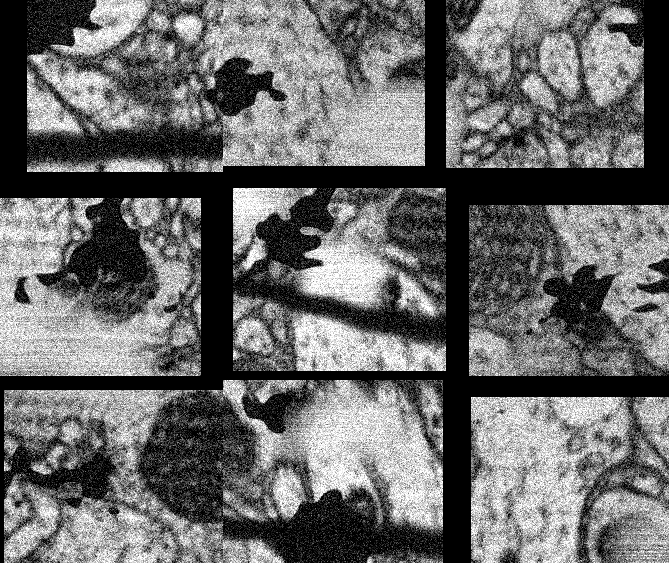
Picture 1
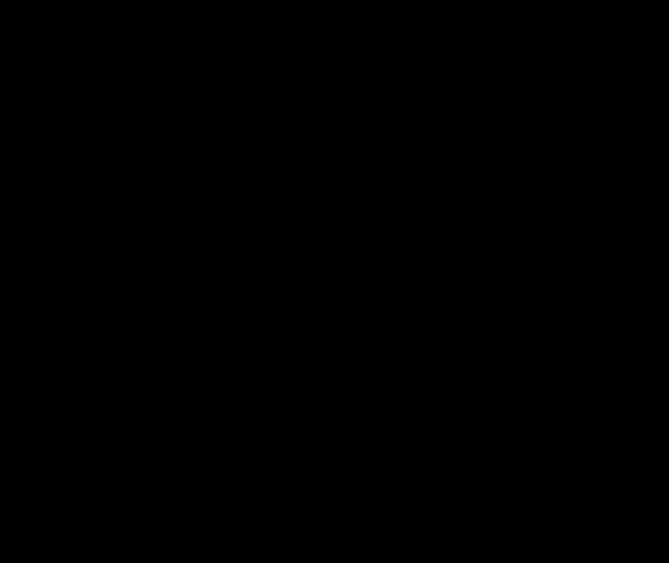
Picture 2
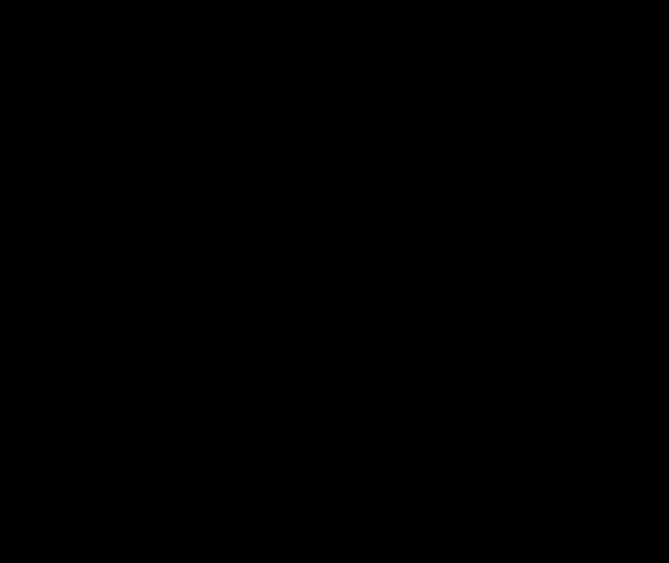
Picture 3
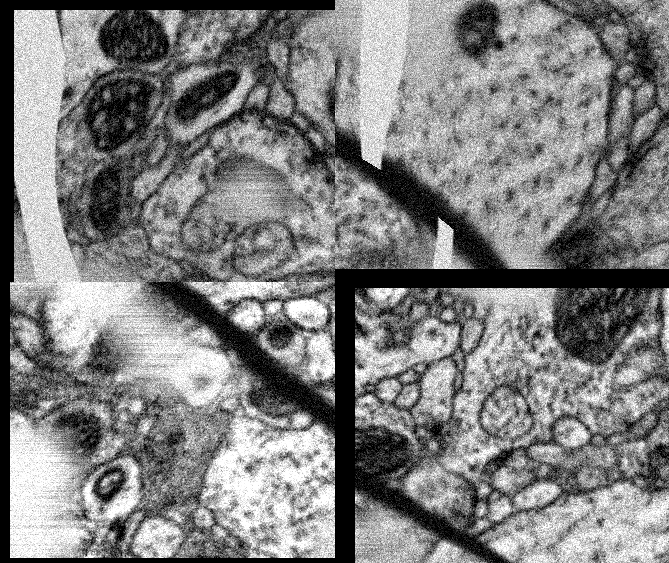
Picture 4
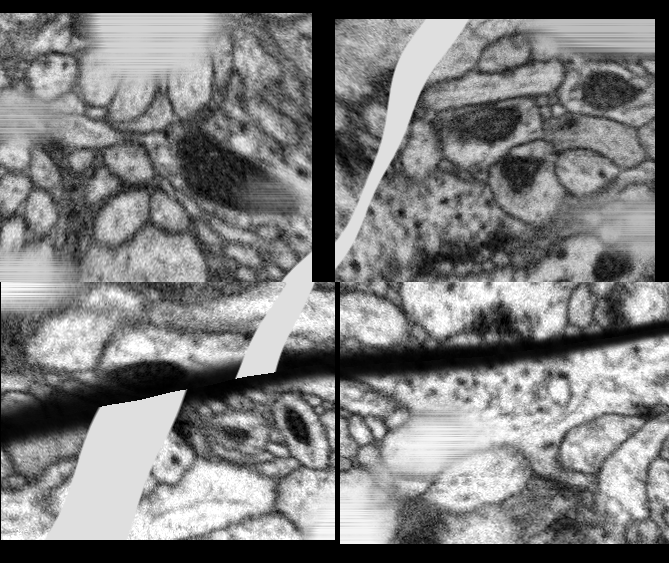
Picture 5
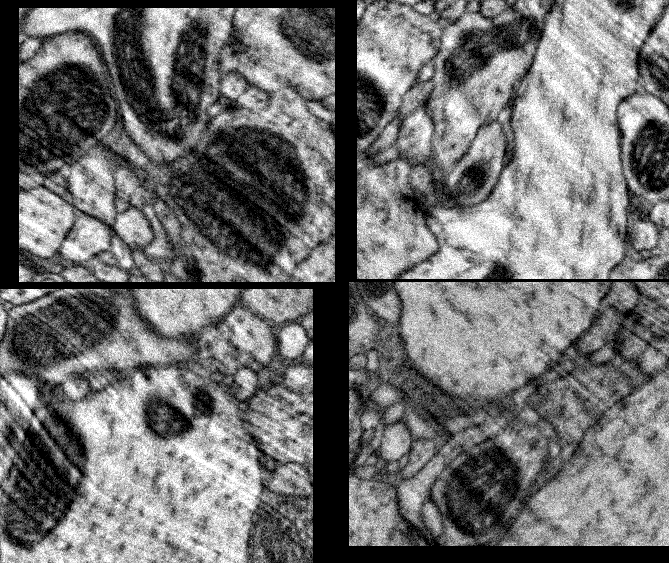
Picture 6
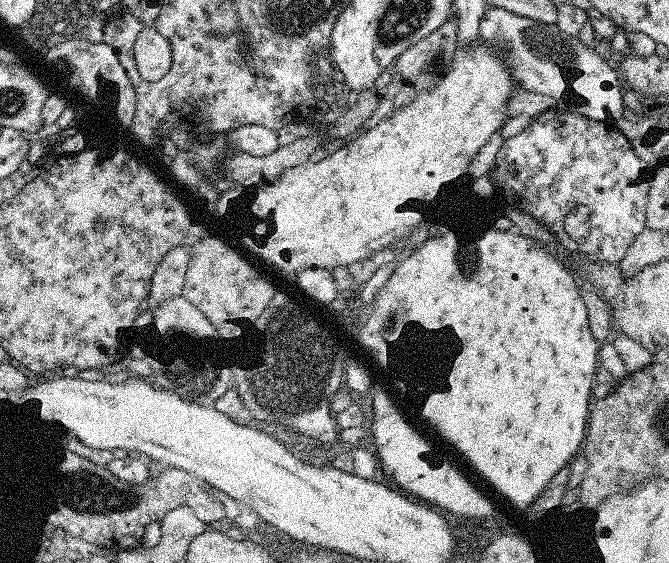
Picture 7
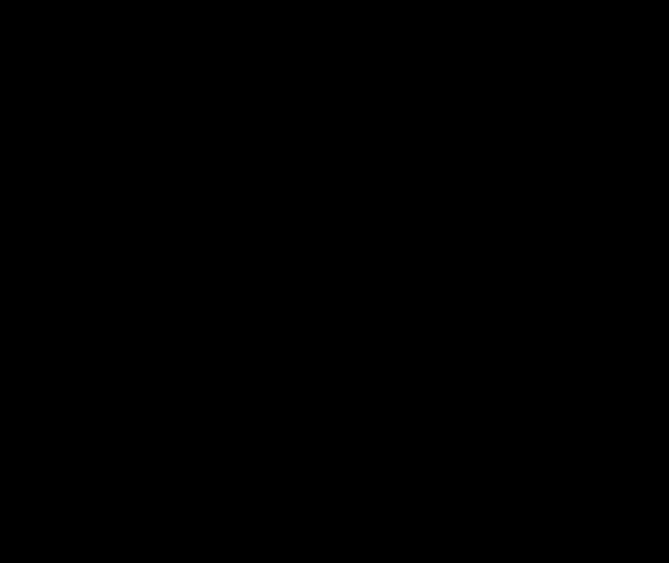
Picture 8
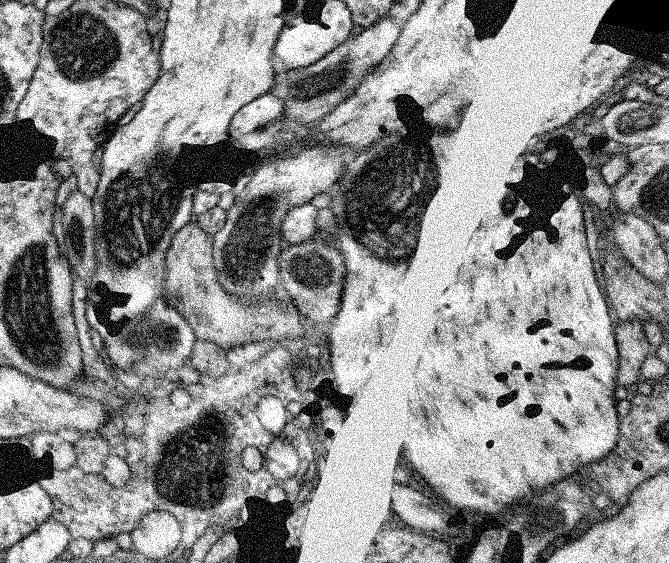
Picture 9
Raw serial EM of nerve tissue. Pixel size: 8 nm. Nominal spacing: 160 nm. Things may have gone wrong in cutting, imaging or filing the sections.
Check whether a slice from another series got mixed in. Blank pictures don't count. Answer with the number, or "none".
5

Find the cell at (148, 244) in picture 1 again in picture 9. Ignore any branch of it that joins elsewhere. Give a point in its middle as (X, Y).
(193, 289)

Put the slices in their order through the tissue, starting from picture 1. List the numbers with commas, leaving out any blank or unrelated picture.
1, 6, 9, 7, 4

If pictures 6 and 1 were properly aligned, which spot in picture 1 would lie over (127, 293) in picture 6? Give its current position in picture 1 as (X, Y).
(428, 209)

